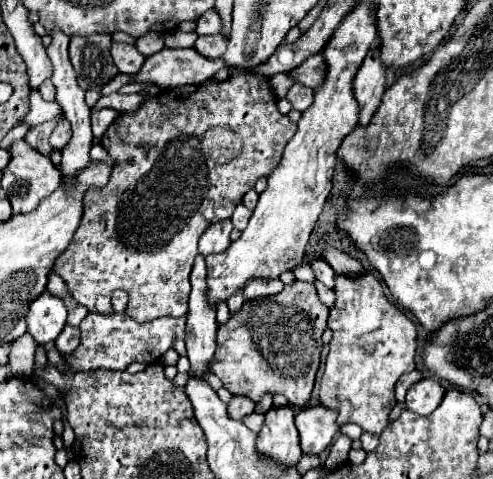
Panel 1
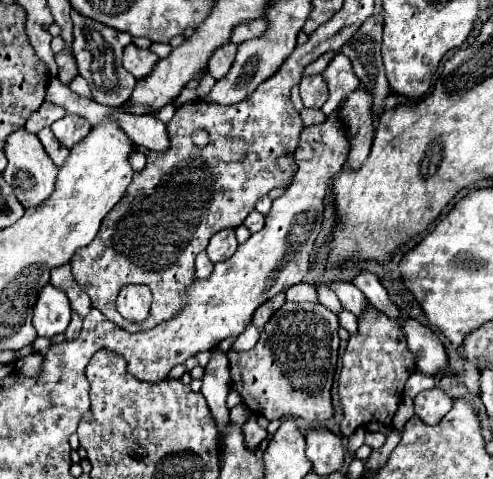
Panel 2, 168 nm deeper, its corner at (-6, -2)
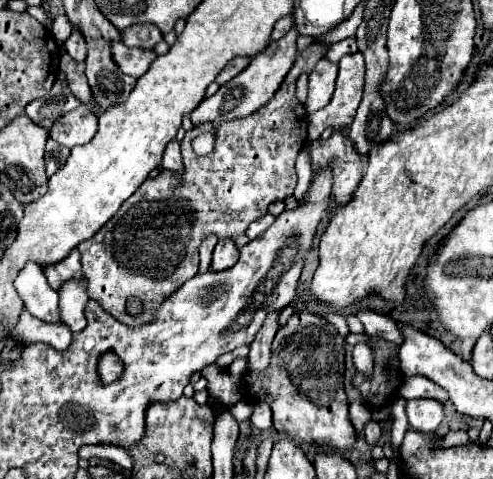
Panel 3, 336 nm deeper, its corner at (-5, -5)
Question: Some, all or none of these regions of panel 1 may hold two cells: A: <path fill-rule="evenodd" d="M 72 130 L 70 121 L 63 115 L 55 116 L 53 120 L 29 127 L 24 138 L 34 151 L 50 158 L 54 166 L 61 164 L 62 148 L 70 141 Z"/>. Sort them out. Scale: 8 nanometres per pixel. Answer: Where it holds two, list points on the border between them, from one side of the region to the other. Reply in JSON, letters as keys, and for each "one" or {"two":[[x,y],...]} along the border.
{"A":{"two":[[63,117],[53,127],[48,138],[48,142],[60,151]]}}

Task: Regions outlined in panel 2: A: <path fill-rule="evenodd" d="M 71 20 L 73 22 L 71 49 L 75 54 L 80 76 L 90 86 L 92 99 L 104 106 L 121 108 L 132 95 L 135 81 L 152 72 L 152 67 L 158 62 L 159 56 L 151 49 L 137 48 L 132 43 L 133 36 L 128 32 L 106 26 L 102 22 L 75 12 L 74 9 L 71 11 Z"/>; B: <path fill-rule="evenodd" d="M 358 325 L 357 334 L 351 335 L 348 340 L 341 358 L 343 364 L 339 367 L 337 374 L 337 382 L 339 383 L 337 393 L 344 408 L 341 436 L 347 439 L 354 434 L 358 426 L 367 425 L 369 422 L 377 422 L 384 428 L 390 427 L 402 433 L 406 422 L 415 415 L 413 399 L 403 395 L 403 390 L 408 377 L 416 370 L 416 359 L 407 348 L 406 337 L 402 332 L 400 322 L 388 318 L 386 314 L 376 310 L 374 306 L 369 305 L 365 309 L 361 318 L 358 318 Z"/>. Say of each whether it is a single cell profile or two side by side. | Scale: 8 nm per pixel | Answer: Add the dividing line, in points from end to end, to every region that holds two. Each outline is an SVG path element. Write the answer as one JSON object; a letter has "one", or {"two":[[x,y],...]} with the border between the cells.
{"A":{"two":[[131,43],[123,49],[121,61],[123,67],[135,80]]},"B":{"two":[[403,395],[391,419],[390,427]]}}

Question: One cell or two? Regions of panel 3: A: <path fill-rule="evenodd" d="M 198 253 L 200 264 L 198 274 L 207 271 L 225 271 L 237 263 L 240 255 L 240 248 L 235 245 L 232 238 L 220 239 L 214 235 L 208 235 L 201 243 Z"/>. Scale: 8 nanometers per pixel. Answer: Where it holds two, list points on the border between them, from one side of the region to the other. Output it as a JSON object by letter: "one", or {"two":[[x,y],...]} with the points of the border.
{"A":{"two":[[218,240],[212,249],[210,269]]}}

